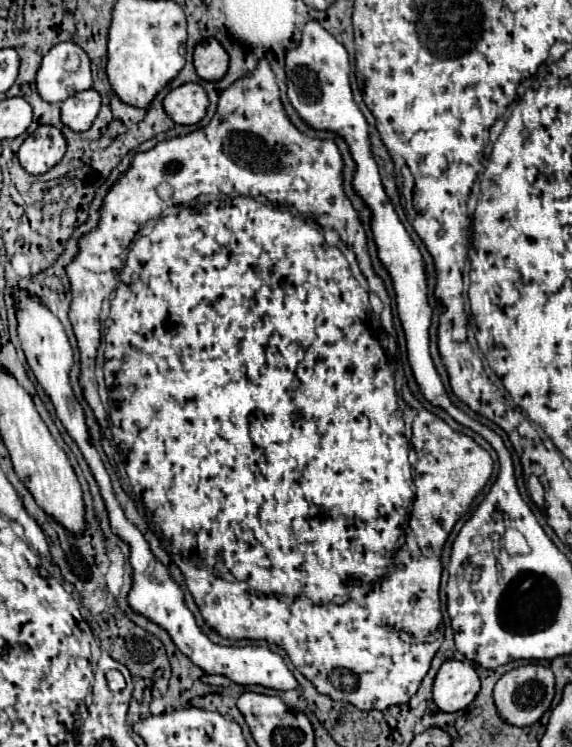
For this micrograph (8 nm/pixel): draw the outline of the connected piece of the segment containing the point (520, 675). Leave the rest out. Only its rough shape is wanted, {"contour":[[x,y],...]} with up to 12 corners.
{"contour":[[522,665],[494,687],[498,715],[534,725],[554,697],[554,673]]}

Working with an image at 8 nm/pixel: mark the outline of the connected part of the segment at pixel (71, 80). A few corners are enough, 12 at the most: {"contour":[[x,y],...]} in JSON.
{"contour":[[58,43],[42,57],[36,89],[58,103],[90,87],[90,59]]}

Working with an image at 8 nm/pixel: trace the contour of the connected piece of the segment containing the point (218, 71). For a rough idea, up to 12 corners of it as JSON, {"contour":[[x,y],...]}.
{"contour":[[216,39],[194,47],[200,79],[220,81],[228,71],[228,53]]}

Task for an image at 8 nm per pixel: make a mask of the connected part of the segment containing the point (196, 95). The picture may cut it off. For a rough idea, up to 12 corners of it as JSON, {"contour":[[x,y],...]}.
{"contour":[[184,83],[162,105],[174,123],[194,125],[208,97],[198,83]]}

